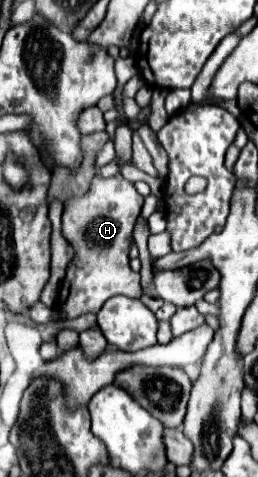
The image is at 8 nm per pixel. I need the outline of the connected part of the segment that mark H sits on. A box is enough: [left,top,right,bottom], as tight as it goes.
[58,174,144,318]

